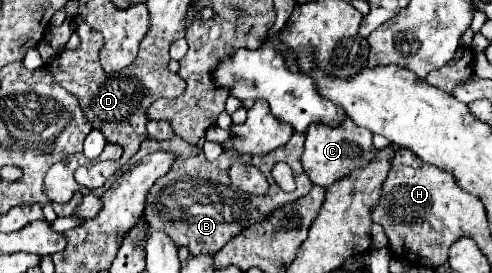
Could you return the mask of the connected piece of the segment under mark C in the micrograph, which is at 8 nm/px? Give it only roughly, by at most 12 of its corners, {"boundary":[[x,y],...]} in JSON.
{"boundary":[[349,118],[305,132],[311,182],[329,188],[375,152],[369,130]]}

